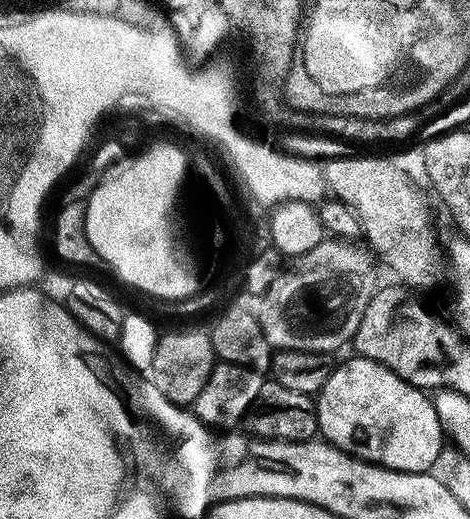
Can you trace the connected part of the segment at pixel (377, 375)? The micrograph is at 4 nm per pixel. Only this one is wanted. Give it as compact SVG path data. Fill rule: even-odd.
M352 355L349 361L344 361L341 365L339 362L326 379L324 386L320 389L318 396L315 398L315 403L319 436L327 441L328 444L345 449L353 457L360 457L364 461L371 461L373 465L384 465L387 469L397 469L398 471L406 471L407 473L426 473L431 470L434 459L438 459L438 455L446 448L444 429L440 426L440 420L432 406L432 397L425 390L418 389L415 385L406 383L398 374L390 371L384 365L380 365L377 361L371 361L359 355Z

